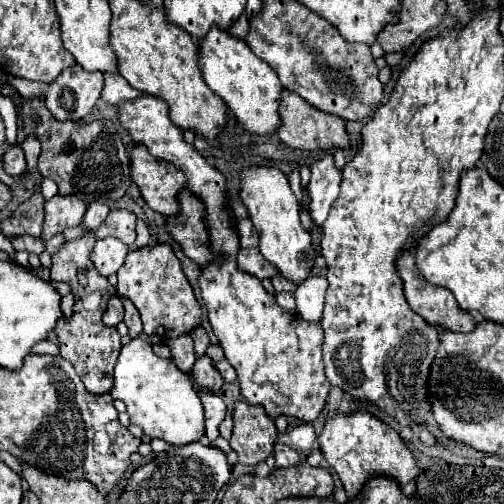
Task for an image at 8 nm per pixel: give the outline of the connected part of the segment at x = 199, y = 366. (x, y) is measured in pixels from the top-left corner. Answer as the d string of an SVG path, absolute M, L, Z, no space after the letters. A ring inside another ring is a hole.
M207 355L195 361L191 377L193 377L193 389L195 391L219 393L223 387L223 377L219 375L219 371L215 371L213 361Z

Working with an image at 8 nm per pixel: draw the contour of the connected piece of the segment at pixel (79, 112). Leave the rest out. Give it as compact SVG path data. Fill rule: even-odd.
M73 65L69 69L65 69L53 83L33 83L21 77L13 77L6 74L6 79L21 93L21 97L39 97L45 101L45 107L51 111L51 115L57 121L79 121L85 115L91 113L93 105L97 103L101 89L103 89L103 73L99 71L85 71L81 65Z

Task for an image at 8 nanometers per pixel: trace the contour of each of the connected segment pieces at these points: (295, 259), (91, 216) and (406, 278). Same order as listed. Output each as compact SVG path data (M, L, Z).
M251 167L243 171L241 179L241 199L249 211L253 227L259 235L259 251L261 255L275 265L275 269L289 279L291 283L299 285L307 277L311 277L313 259L317 257L315 249L311 247L311 235L301 225L299 219L299 203L289 187L287 177L273 167Z
M91 203L89 209L87 209L87 213L85 213L85 217L83 217L83 227L87 231L95 231L105 221L107 213L109 213L107 205L103 205L103 203Z
M409 251L403 253L403 255L399 257L399 261L397 261L397 269L399 269L399 275L401 275L401 279L403 279L405 297L407 297L407 301L409 301L409 307L411 307L417 315L421 315L427 323L437 325L437 327L447 329L447 331L461 331L461 333L473 331L475 319L473 319L469 313L465 313L463 309L457 307L453 295L451 295L447 289L435 287L435 285L431 285L429 281L425 281L425 277L421 275L421 271L419 271L417 265L415 265L413 253L409 253Z

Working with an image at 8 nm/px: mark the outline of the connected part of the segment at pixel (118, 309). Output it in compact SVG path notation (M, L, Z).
M113 295L113 297L109 299L107 311L105 311L105 315L103 315L103 323L105 323L107 327L115 327L115 325L121 323L121 321L123 321L123 303L121 303L121 299L119 299L117 295Z

